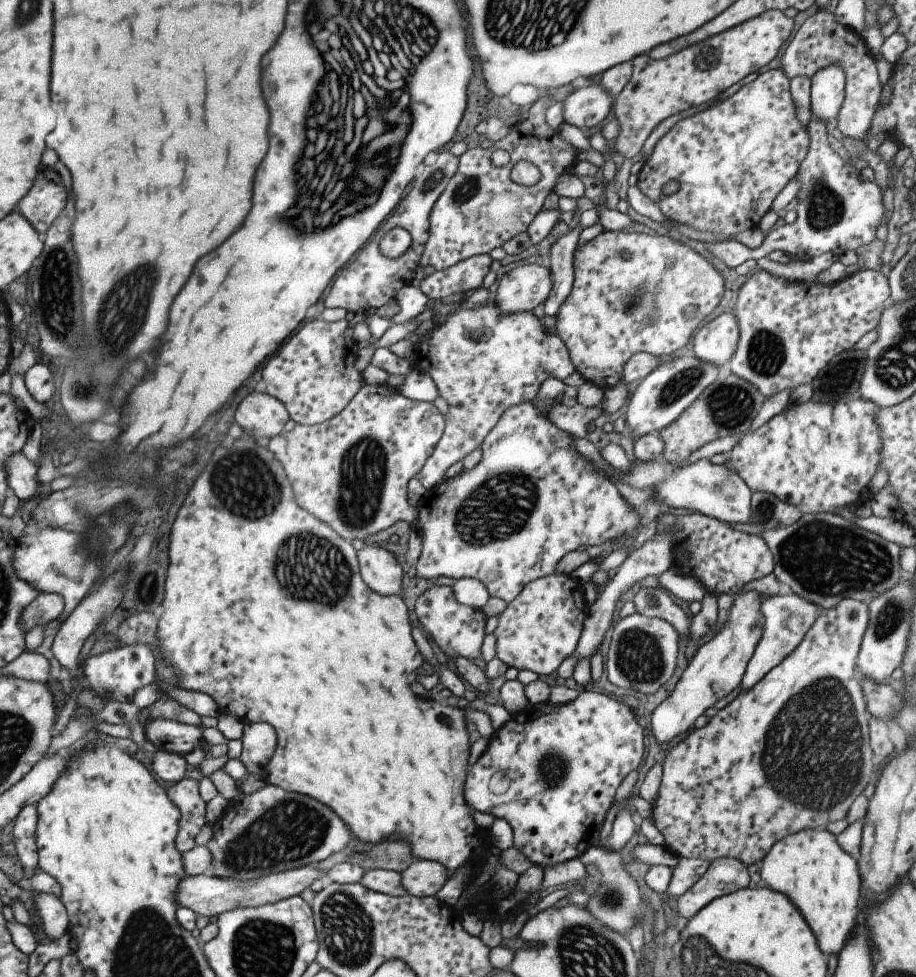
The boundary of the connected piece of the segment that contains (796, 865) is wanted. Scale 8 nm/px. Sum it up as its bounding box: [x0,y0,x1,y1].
[760,828,861,958]

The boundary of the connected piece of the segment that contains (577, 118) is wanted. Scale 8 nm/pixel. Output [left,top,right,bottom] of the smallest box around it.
[562,83,613,131]

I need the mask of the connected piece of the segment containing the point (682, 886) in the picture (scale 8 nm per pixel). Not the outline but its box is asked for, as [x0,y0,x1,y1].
[666,858,711,897]

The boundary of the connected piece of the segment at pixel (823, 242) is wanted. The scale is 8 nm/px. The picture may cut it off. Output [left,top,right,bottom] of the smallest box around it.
[703,128,884,268]

